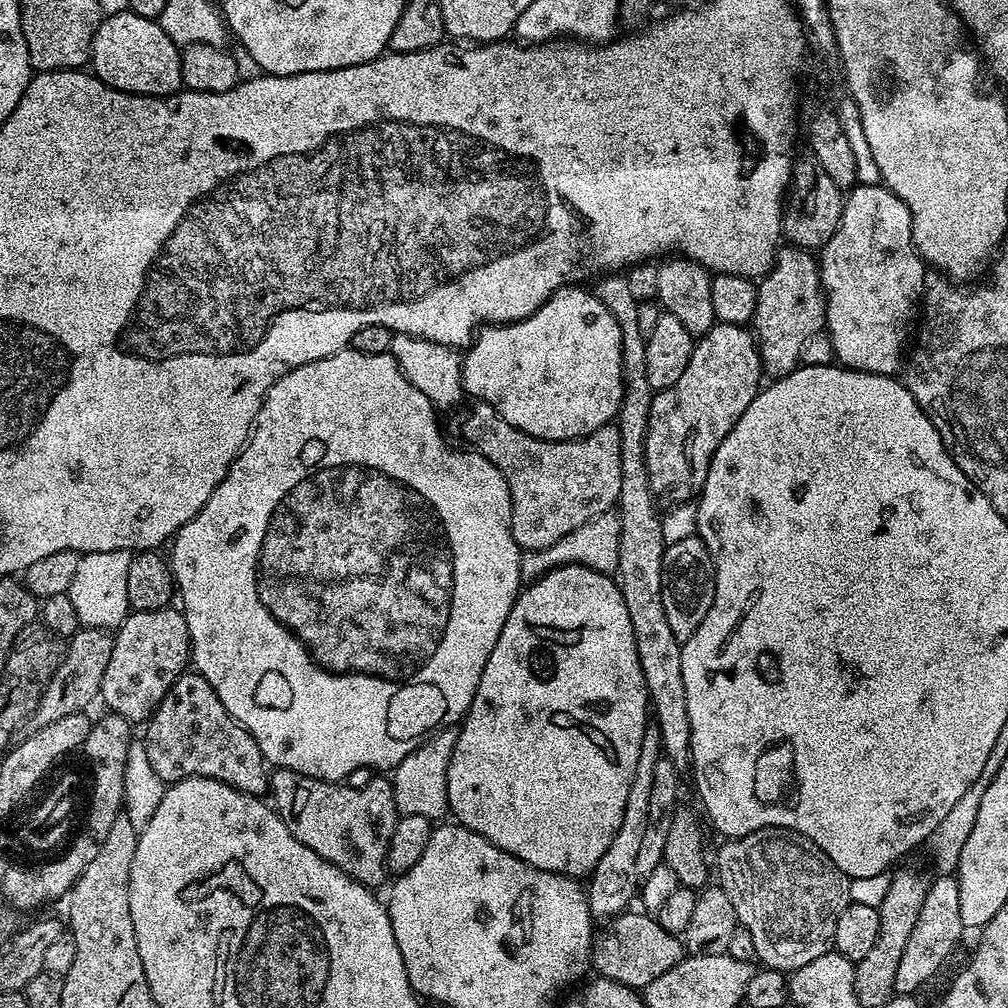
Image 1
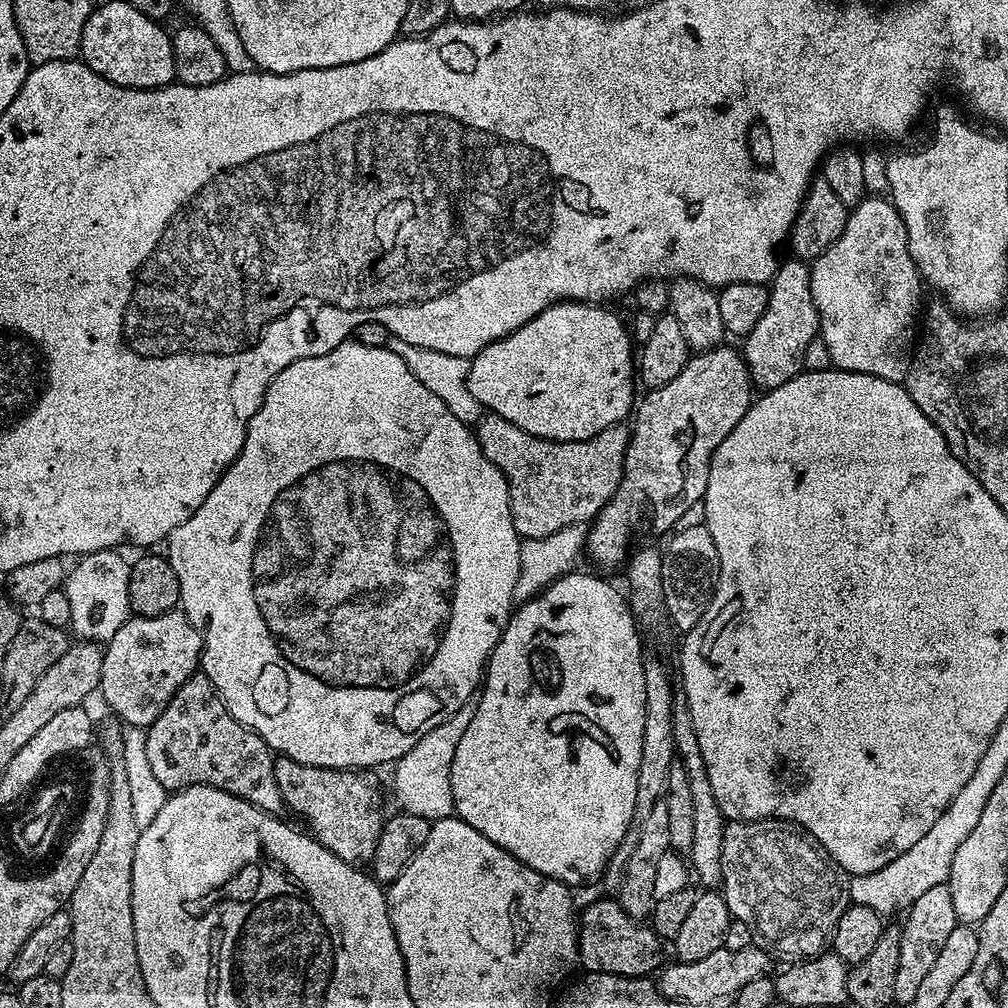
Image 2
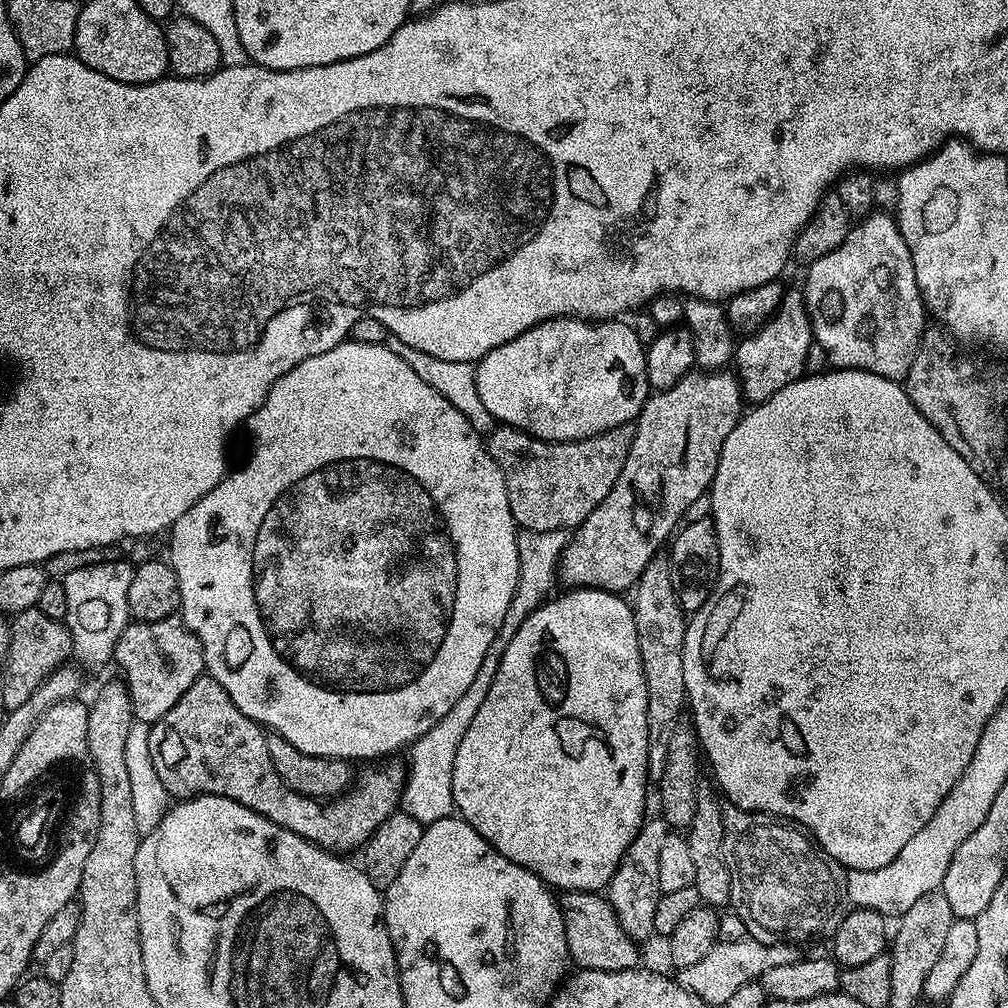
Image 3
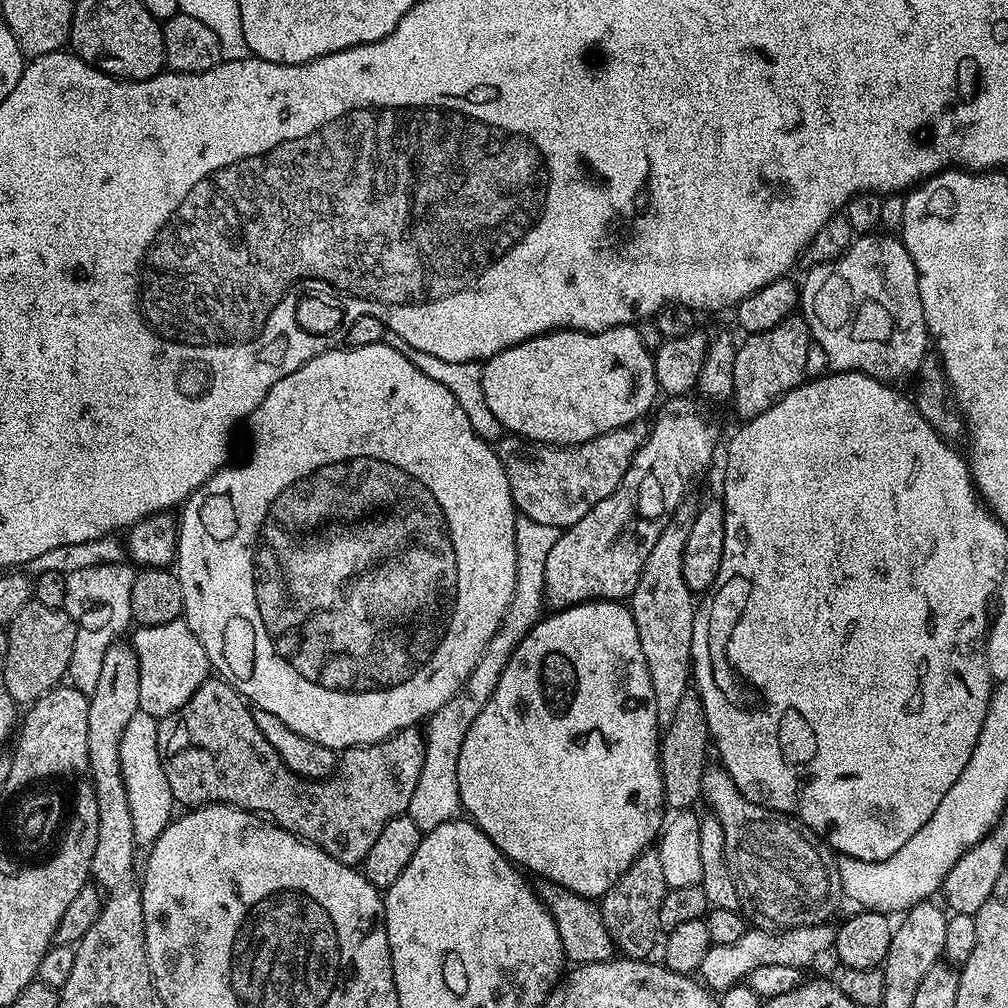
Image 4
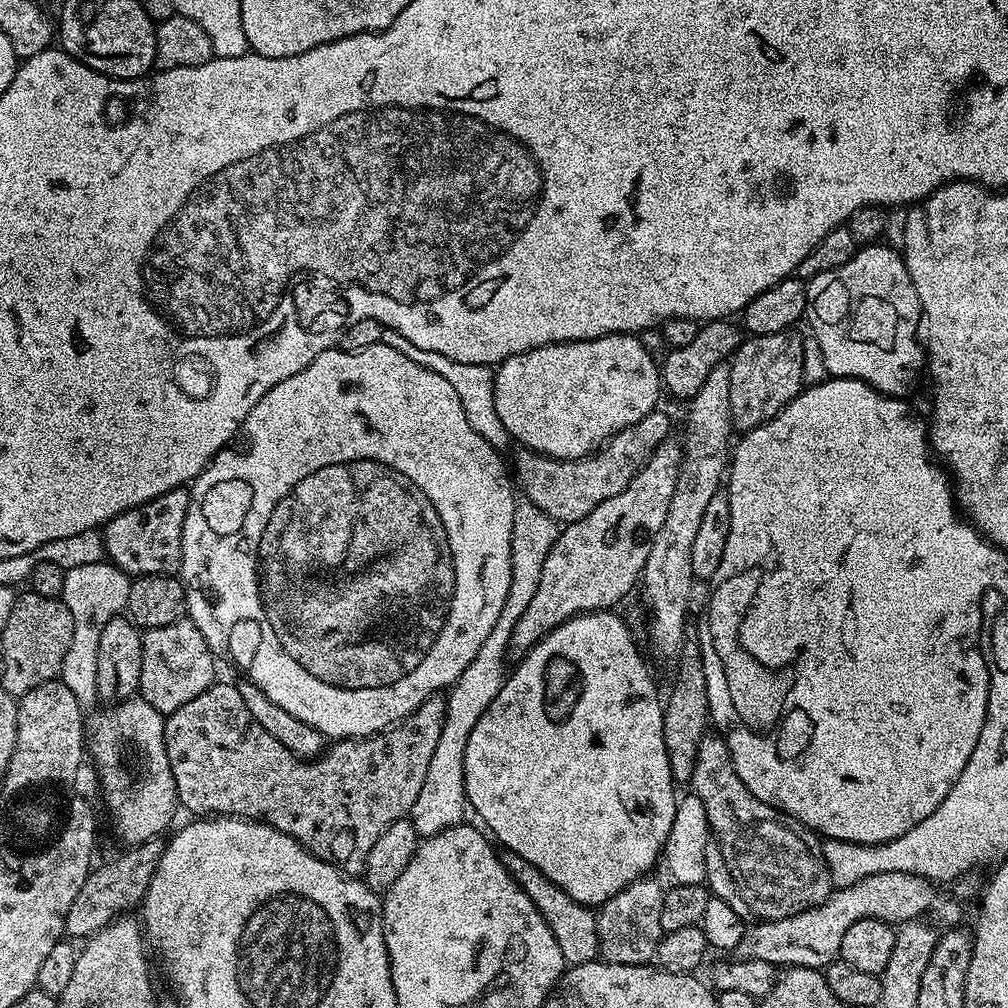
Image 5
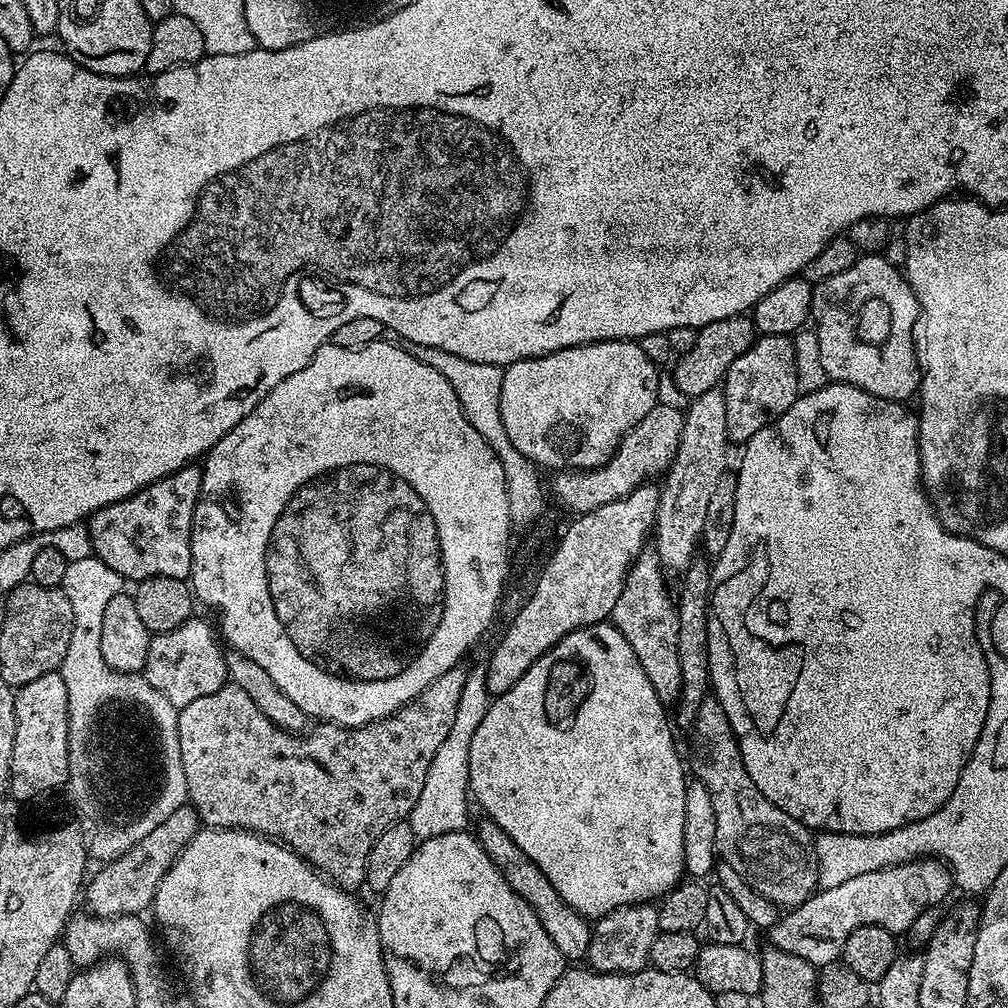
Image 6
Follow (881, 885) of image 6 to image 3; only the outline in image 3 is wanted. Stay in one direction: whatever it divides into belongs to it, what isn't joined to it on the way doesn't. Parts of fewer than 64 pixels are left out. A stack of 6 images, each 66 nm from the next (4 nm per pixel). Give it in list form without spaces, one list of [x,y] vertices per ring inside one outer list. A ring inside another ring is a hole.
[[[751,938],[738,942],[717,942],[710,950],[710,954],[706,954],[706,958],[694,962],[694,966],[683,969],[682,983],[694,995],[702,998],[702,1002],[710,1006],[722,1006],[730,1002],[730,998],[743,984],[764,976],[766,970],[774,970],[774,966],[795,964],[798,953],[792,948],[795,947],[788,942],[763,944]]]

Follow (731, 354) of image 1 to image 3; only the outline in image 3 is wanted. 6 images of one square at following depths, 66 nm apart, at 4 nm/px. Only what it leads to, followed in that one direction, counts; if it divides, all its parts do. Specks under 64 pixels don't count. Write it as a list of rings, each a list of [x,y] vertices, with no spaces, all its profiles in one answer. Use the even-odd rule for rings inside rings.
[[[693,370],[686,373],[678,382],[674,382],[674,386],[670,386],[665,392],[653,391],[649,395],[648,401],[642,406],[640,415],[634,421],[636,425],[634,442],[630,446],[630,454],[626,454],[626,466],[622,466],[622,474],[618,474],[618,482],[614,482],[614,490],[610,490],[610,494],[606,494],[606,498],[602,498],[602,502],[598,507],[569,535],[568,545],[560,559],[559,583],[561,585],[564,584],[569,589],[601,588],[604,592],[614,592],[617,594],[627,593],[627,588],[628,591],[635,589],[636,583],[639,582],[640,576],[646,570],[648,563],[657,559],[659,552],[656,551],[663,544],[665,547],[666,541],[677,531],[681,521],[687,517],[689,506],[694,502],[698,502],[698,498],[705,495],[711,489],[712,479],[716,473],[718,458],[722,450],[722,442],[726,442],[730,430],[734,430],[734,426],[740,421],[740,417],[745,411],[745,408],[746,401],[743,392],[740,390],[739,379],[728,370]]]

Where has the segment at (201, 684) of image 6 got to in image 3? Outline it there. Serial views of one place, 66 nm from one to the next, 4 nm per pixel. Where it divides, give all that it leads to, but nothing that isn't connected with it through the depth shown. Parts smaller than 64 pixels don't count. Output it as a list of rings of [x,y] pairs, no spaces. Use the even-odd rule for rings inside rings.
[[[169,618],[142,624],[129,623],[118,638],[114,653],[114,664],[120,667],[122,683],[130,698],[133,717],[149,726],[156,723],[194,686],[200,676],[205,675],[204,647],[187,624],[180,618]]]

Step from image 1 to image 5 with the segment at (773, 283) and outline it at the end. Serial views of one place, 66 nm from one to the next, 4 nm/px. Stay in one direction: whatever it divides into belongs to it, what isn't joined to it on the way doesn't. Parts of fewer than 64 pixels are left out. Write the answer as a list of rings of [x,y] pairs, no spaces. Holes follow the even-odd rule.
[[[789,330],[765,336],[749,335],[730,357],[730,414],[737,433],[752,432],[770,422],[805,387],[802,346],[805,337]]]

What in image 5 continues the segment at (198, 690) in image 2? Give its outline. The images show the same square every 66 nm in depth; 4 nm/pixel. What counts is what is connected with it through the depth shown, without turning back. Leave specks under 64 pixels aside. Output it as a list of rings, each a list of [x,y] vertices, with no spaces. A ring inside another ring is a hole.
[[[213,682],[207,690],[198,694],[198,698],[190,698],[186,706],[171,712],[164,722],[166,758],[170,758],[179,807],[189,808],[200,818],[261,821],[282,834],[293,836],[319,860],[325,860],[349,876],[359,877],[370,849],[374,842],[378,842],[378,834],[382,834],[386,826],[405,819],[418,799],[422,782],[426,782],[430,757],[434,755],[438,737],[442,734],[447,699],[440,694],[431,696],[403,722],[383,732],[337,740],[329,743],[318,758],[301,760],[286,750],[274,734],[266,734],[266,730],[262,730],[246,702],[242,702],[242,694],[235,683],[220,683]]]

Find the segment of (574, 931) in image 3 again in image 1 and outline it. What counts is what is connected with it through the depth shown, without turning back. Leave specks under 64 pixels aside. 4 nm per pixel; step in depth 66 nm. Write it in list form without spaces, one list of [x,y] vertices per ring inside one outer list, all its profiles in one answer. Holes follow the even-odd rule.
[[[625,910],[612,917],[595,933],[592,942],[591,967],[595,975],[605,980],[613,980],[628,988],[643,990],[654,978],[662,978],[679,960],[683,960],[686,949],[681,937],[662,930],[655,915],[643,911]],[[644,915],[644,916],[643,916]]]

